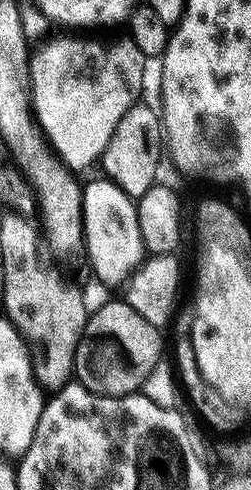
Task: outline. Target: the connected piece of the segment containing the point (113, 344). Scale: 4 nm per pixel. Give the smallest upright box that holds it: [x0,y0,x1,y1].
[75,302,162,395]

